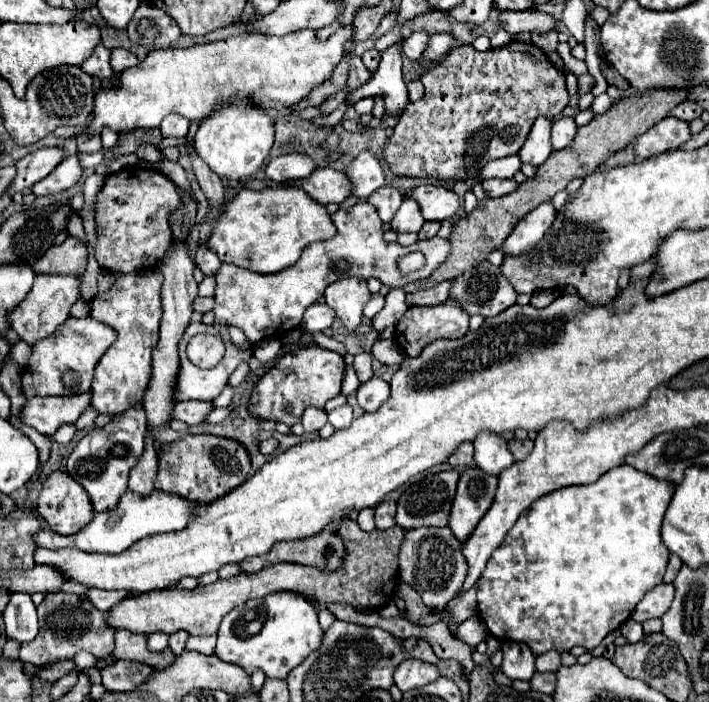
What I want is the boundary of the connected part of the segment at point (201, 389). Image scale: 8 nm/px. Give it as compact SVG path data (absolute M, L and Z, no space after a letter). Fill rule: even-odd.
M190 324L188 330L186 330L186 334L184 334L184 338L182 338L182 342L180 342L180 380L178 380L178 384L176 384L176 398L178 398L178 400L214 400L214 398L226 388L228 378L232 376L232 372L236 370L236 366L242 364L242 362L248 362L248 360L252 358L252 350L240 350L234 342L226 340L226 342L224 342L224 344L226 344L226 354L224 354L224 358L220 360L220 364L214 366L212 370L200 370L198 366L194 366L194 364L188 360L188 356L186 356L186 344L188 344L188 340L190 340L192 336L202 334L202 332L216 334L216 326Z

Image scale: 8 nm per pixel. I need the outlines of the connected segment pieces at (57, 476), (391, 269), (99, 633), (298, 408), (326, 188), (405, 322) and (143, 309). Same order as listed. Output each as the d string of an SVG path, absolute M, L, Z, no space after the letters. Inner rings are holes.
M52 472L46 478L38 498L38 512L50 530L58 534L80 532L96 514L86 490L66 472Z
M368 202L354 204L352 208L340 208L332 214L332 222L336 224L338 234L332 240L312 242L302 252L302 258L290 266L288 270L276 274L256 274L240 266L222 264L216 272L216 322L238 326L252 344L258 344L268 336L284 336L292 328L300 324L300 318L308 306L318 302L324 296L328 284L344 280L344 278L378 278L390 290L404 288L410 282L430 278L442 262L452 252L452 244L448 238L434 236L430 240L418 240L412 246L400 246L398 242L384 240L384 222L374 212L374 206ZM420 250L426 256L426 266L410 276L400 276L396 268L396 260L404 254Z
M56 592L48 594L38 606L40 632L34 642L28 642L20 648L20 660L30 662L38 668L48 668L54 662L72 660L78 650L86 650L98 658L112 654L116 628L108 626L108 612L98 610L86 596Z
M306 346L294 352L288 352L276 360L276 364L262 376L262 380L254 388L252 398L250 398L252 414L264 420L284 422L292 426L294 422L300 420L302 412L308 406L324 408L328 400L340 394L344 370L346 370L344 358L320 346Z
M328 166L316 168L310 178L296 180L294 186L306 190L314 200L322 204L330 204L330 202L342 204L352 192L350 178L344 172L338 172Z
M454 300L438 304L438 306L412 306L406 310L406 314L396 324L394 340L406 352L406 356L418 356L422 352L422 348L432 344L434 340L464 336L468 332L468 318L470 316L466 314L466 310Z
M162 272L146 274L116 274L116 282L106 296L96 296L92 300L92 312L96 320L112 326L118 332L118 342L102 356L96 366L92 382L92 408L98 414L120 416L132 406L140 406L144 392L152 376L152 352L158 344L160 328L160 290L162 290Z

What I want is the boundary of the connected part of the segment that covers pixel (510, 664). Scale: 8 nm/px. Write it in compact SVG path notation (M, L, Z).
M504 642L502 644L504 660L502 660L502 672L512 680L530 680L536 672L534 668L534 654L532 650L522 642Z

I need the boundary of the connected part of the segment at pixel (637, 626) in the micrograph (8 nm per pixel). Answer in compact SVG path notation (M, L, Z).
M632 618L626 620L626 622L620 626L620 632L622 632L622 636L624 636L628 642L638 642L638 640L644 636L642 624L640 624L640 622L634 622Z

